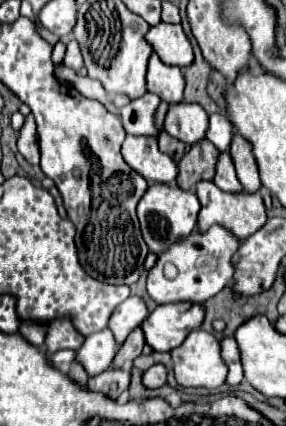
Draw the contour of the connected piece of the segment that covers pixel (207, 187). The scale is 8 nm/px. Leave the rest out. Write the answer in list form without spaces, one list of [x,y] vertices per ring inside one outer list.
[[[199,182],[197,198],[201,202],[199,232],[207,232],[211,226],[217,224],[217,226],[229,230],[231,234],[235,234],[235,238],[243,242],[245,238],[255,234],[267,222],[267,214],[265,214],[261,194],[247,194],[247,192],[243,192],[243,194],[223,194],[223,190],[219,190],[213,182]]]

